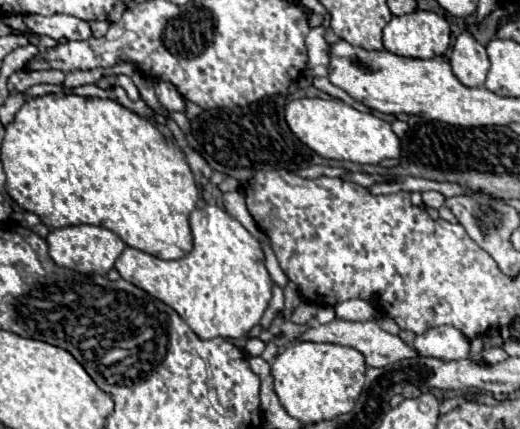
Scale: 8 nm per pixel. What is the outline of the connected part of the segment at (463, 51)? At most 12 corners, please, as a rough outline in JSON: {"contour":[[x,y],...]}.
{"contour":[[468,30],[454,42],[450,66],[462,84],[480,88],[490,60]]}

